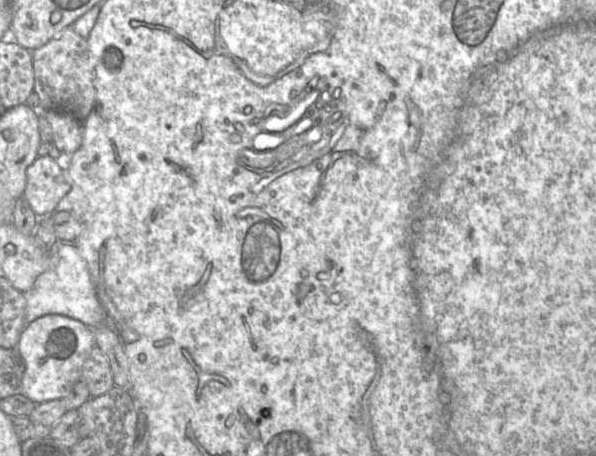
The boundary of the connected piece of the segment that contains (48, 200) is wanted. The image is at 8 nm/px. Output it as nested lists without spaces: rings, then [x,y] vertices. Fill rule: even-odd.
[[[49,155],[37,157],[26,170],[23,196],[39,218],[50,217],[69,190],[66,172]]]

